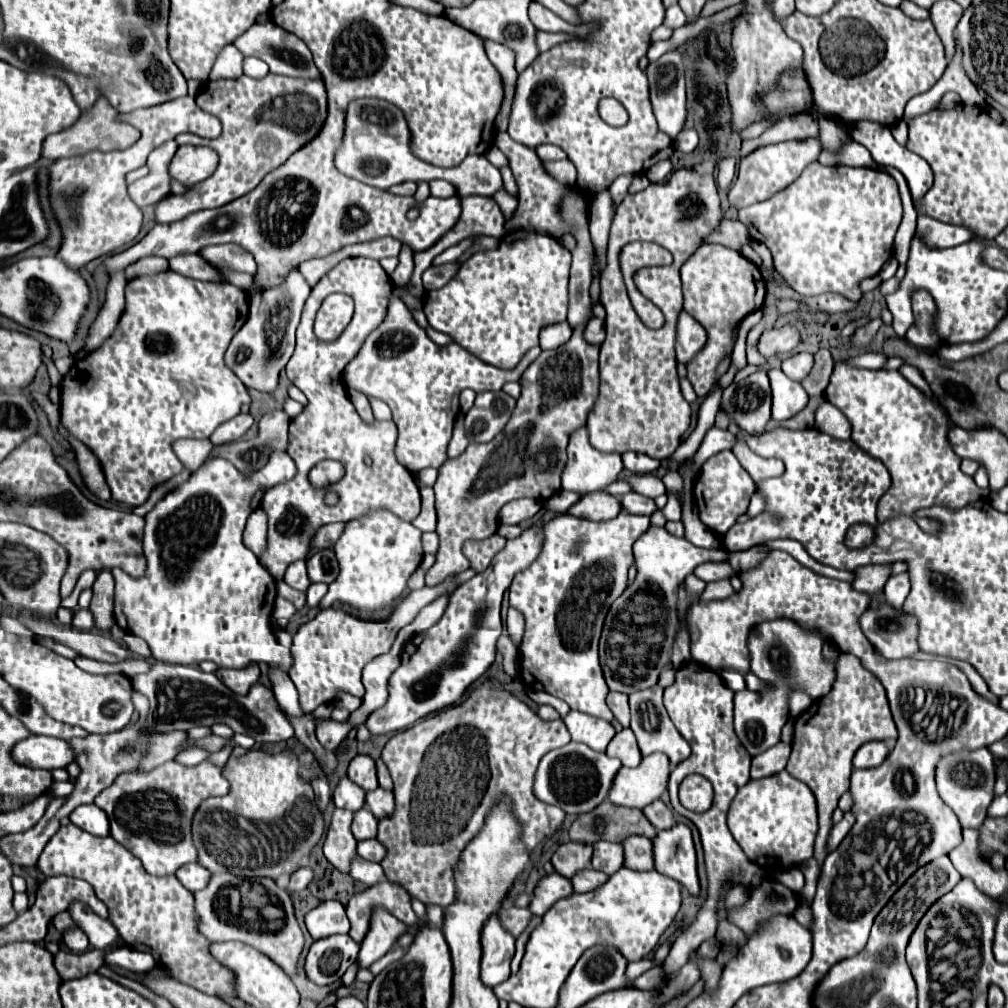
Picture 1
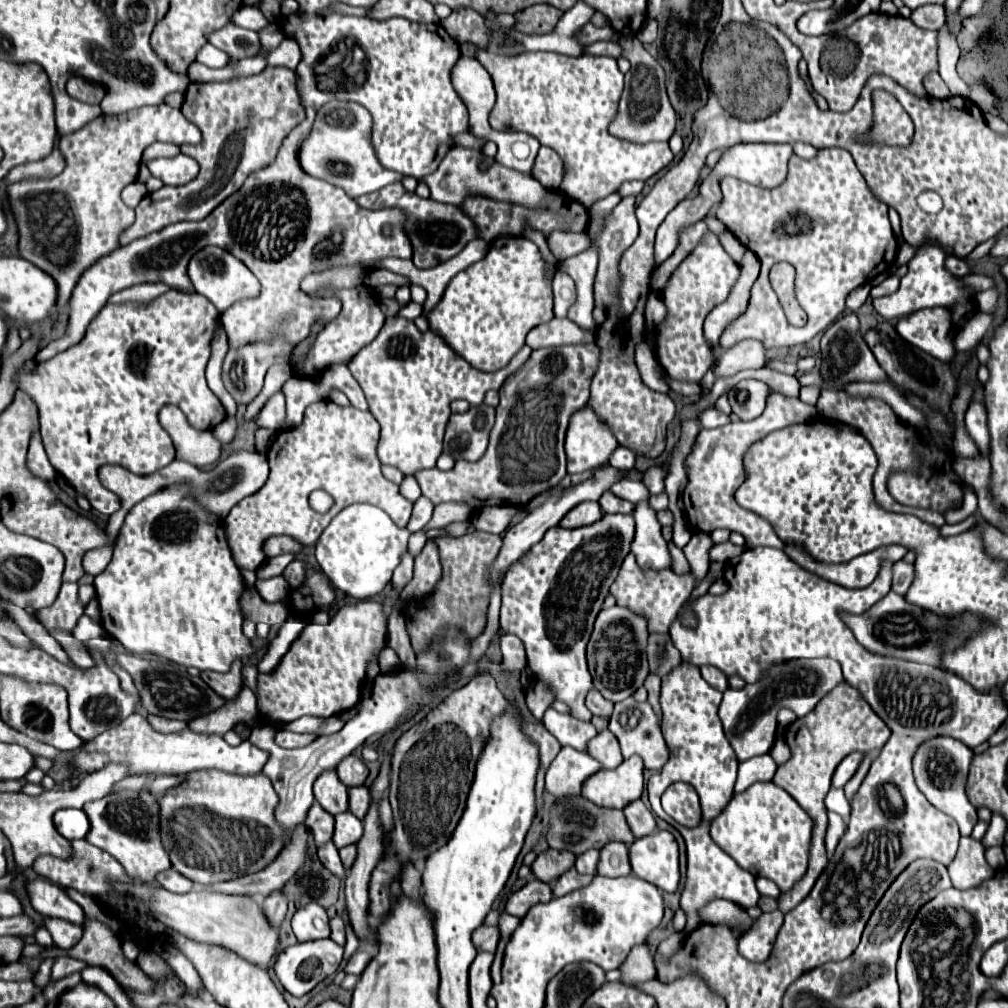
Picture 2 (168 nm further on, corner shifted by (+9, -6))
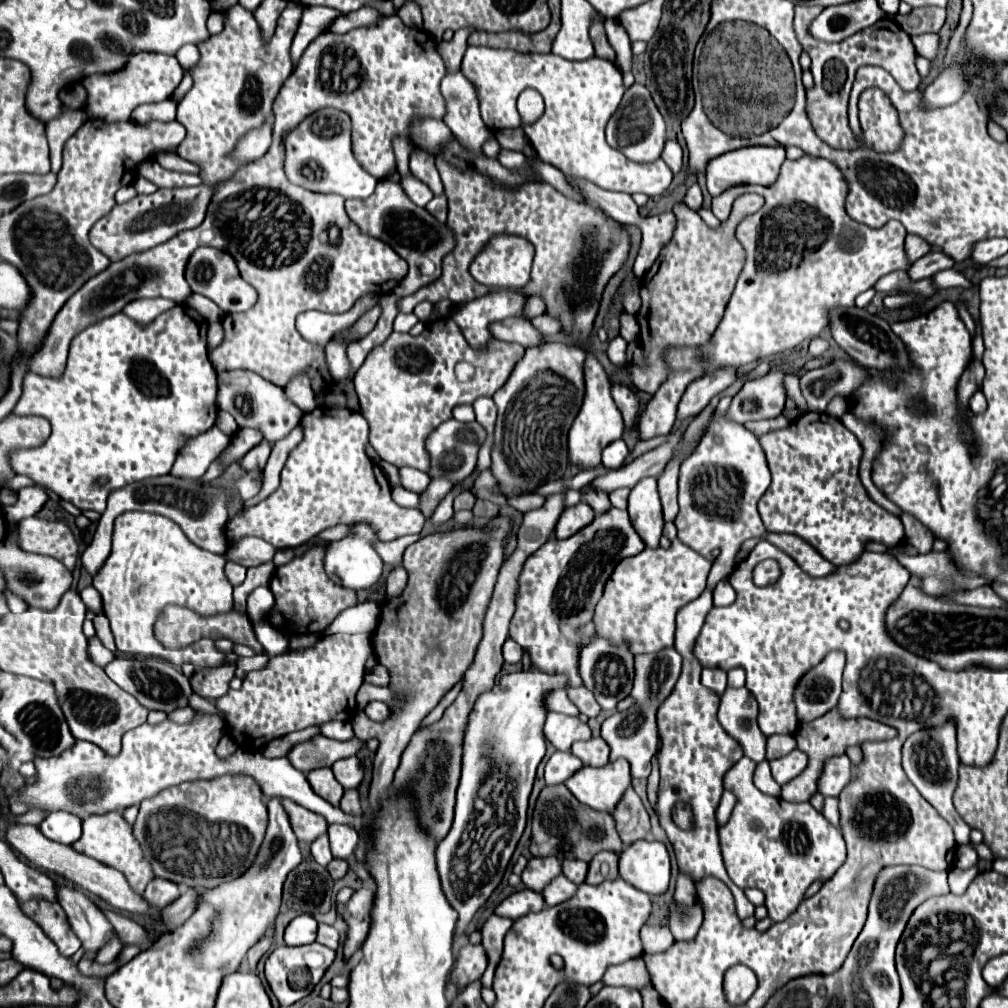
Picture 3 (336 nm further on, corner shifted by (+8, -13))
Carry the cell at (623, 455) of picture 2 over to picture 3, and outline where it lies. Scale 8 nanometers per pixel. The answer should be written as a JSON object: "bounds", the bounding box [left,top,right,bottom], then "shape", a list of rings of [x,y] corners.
{"bounds":[602,440,630,470],"shape":[[[616,440],[616,444],[608,444],[608,448],[604,448],[602,464],[606,468],[610,468],[610,470],[616,470],[616,468],[620,468],[626,462],[628,454],[630,454],[630,450],[626,448],[624,440]]]}

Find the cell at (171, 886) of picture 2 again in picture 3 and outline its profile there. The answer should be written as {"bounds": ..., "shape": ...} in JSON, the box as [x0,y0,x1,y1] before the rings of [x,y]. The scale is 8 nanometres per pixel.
{"bounds":[144,878,182,908],"shape":[[[154,878],[148,884],[144,894],[148,894],[148,900],[152,900],[152,904],[160,904],[160,908],[166,908],[166,906],[170,906],[182,894],[182,890],[180,890],[180,886],[176,886],[170,880]]]}

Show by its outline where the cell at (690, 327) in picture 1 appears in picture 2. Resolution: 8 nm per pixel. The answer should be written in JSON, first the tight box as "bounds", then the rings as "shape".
{"bounds":[645,291,667,325],"shape":[[[651,291],[647,303],[645,303],[645,325],[657,325],[659,321],[663,321],[667,317],[667,309],[663,305],[663,301],[659,299],[657,291]]]}

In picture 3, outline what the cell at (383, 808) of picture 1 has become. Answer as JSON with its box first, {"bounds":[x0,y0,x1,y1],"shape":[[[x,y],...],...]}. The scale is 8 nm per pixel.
{"bounds":[340,790,362,816],"shape":[[[346,790],[344,792],[344,798],[340,802],[340,808],[346,812],[346,814],[352,814],[352,816],[360,816],[362,814],[362,804],[360,804],[360,796],[358,796],[358,790]]]}

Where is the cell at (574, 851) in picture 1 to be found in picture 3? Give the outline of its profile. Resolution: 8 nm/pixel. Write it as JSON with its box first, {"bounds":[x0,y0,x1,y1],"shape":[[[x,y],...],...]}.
{"bounds":[522,856,562,892],"shape":[[[556,856],[546,858],[532,858],[522,872],[522,882],[536,892],[542,892],[556,876],[562,874],[562,860]]]}

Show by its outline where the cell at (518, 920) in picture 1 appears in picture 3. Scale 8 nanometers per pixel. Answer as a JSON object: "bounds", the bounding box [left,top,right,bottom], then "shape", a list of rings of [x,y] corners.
{"bounds":[452,944,488,988],"shape":[[[466,944],[460,948],[458,964],[452,970],[452,980],[458,988],[466,988],[472,980],[478,980],[488,966],[488,956],[482,944]]]}

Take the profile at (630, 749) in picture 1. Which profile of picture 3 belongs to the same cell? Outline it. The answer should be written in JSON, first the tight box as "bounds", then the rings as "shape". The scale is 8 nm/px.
{"bounds":[572,738,610,766],"shape":[[[602,738],[572,744],[572,754],[578,756],[584,766],[606,766],[610,762],[610,748]]]}

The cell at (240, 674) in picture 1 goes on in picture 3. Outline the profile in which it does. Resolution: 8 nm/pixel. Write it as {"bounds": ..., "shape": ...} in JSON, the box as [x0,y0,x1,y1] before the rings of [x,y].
{"bounds":[190,664,234,700],"shape":[[[224,664],[224,668],[198,668],[190,678],[194,692],[208,700],[218,700],[230,690],[230,680],[234,678],[234,664]]]}

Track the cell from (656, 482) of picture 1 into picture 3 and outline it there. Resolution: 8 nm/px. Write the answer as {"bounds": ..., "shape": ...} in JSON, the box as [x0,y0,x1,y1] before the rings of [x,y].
{"bounds":[610,488,630,510],"shape":[[[618,488],[616,492],[612,492],[612,494],[610,494],[612,506],[614,506],[614,508],[620,508],[620,510],[626,510],[628,494],[630,494],[630,488]]]}

